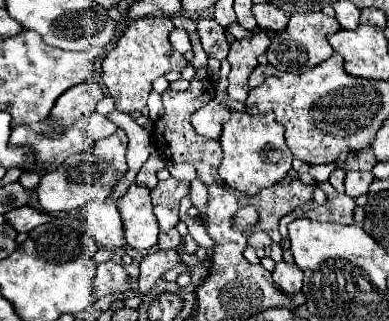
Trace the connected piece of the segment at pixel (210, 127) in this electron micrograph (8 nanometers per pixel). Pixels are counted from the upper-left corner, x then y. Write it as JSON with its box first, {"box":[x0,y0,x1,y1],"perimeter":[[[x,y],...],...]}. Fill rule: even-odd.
{"box":[192,100,230,138],"perimeter":[[[216,100],[208,102],[206,106],[202,106],[200,110],[194,112],[192,116],[192,126],[200,136],[206,138],[220,138],[222,134],[222,124],[230,118],[230,110],[224,108],[222,104],[218,104]]]}

